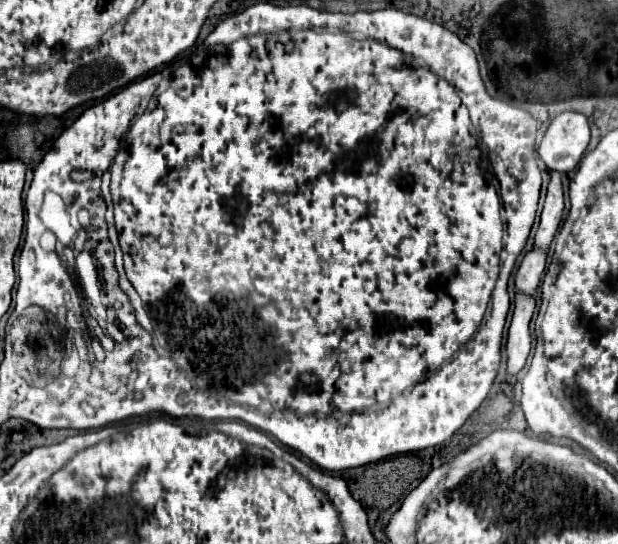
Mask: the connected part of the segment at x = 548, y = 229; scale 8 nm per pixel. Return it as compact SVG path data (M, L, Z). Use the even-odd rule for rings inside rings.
M554 171L550 173L550 183L548 183L548 195L544 201L544 211L540 217L540 227L534 237L534 245L548 249L558 227L562 221L564 213L564 193L562 193L562 173Z

